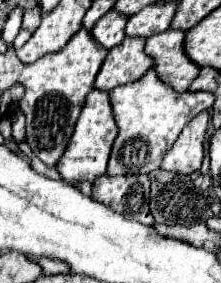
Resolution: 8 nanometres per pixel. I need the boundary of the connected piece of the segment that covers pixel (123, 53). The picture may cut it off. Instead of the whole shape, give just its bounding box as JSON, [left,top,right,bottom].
[95,36,155,90]

